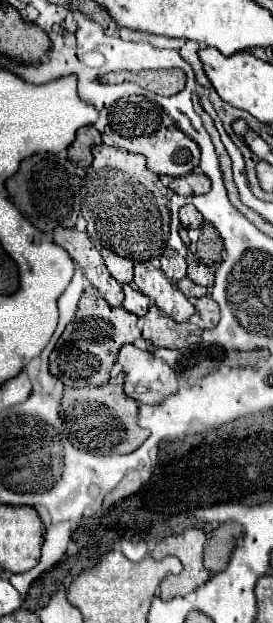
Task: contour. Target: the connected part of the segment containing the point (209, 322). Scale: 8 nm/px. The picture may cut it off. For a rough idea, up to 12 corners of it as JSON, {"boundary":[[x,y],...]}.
{"boundary":[[212,297],[196,299],[206,329],[216,327],[220,307]]}

